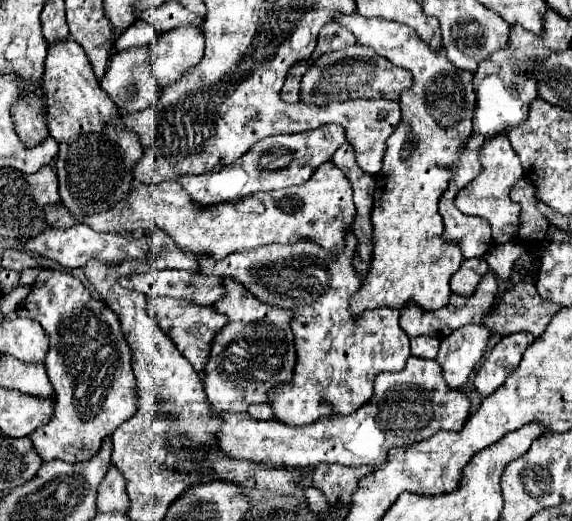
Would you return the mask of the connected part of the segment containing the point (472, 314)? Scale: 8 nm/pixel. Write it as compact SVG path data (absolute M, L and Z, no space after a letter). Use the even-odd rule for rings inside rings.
M486 273L486 275L482 277L482 281L478 283L476 291L474 291L470 297L452 293L448 305L444 305L442 309L424 311L424 309L418 309L418 305L410 301L410 305L406 305L406 309L402 309L402 313L400 313L400 325L402 325L404 333L406 333L410 339L412 339L412 337L420 337L420 335L444 339L444 337L448 337L454 329L458 329L458 327L462 327L462 325L468 325L468 323L476 323L476 325L478 325L478 323L482 323L482 313L486 313L486 309L490 309L490 305L494 305L496 295L498 295L498 281L496 281L494 273Z

